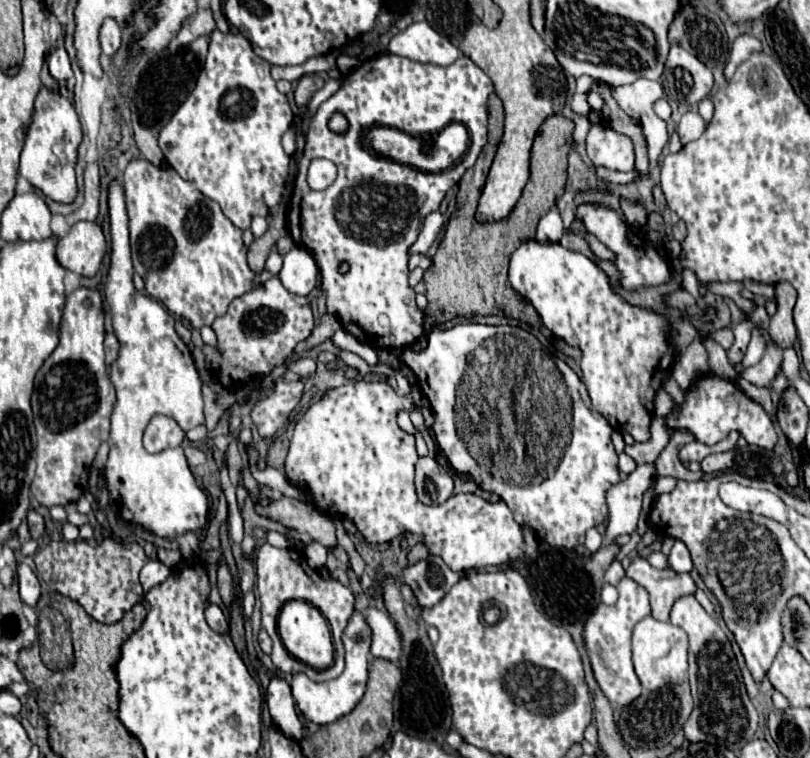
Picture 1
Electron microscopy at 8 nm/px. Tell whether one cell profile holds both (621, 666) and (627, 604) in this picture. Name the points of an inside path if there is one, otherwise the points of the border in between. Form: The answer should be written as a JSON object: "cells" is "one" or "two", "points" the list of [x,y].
{"cells":"one","points":[[622,633]]}

